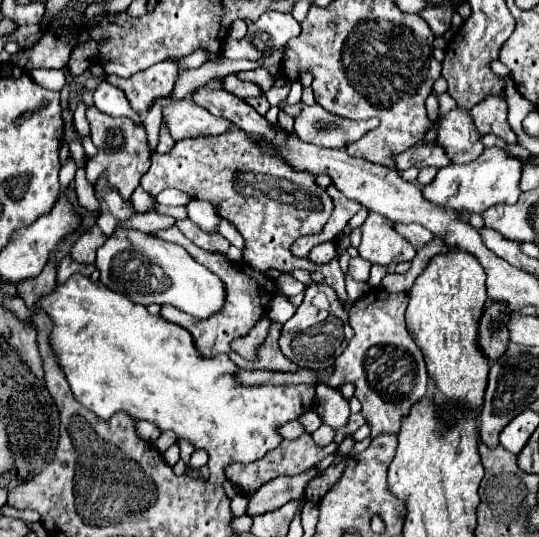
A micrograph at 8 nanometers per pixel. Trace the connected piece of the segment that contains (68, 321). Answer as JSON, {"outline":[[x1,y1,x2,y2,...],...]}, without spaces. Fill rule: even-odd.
{"outline":[[74,273,66,283,40,301,40,307,52,317,54,329,50,343,58,357,72,393,78,403,94,411,102,419,110,419,114,413,124,411,134,419,154,423,162,433,174,431,178,439,186,439,194,449,208,453,208,469,214,485,224,483,224,469,236,461,258,461,268,451,276,449,282,441,280,427,298,419,314,405,314,385,240,385,236,373,240,371,228,355,200,357,192,335,160,315,150,315,144,305,136,305,104,287,100,281,92,283,88,277]]}

